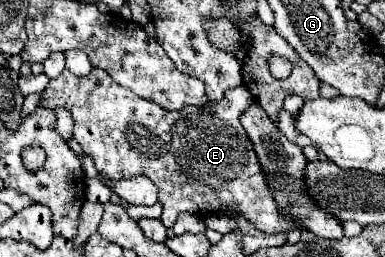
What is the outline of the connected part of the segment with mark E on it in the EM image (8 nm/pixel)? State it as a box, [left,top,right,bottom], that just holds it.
[40,68,292,232]

